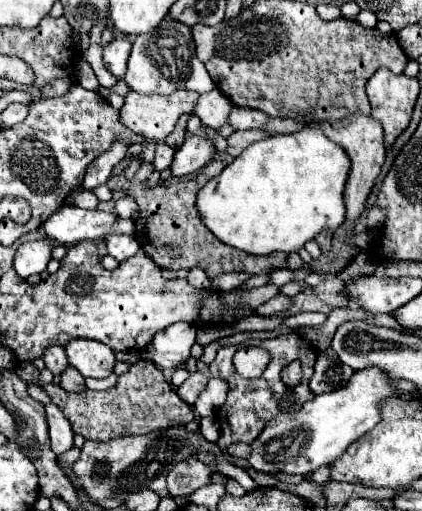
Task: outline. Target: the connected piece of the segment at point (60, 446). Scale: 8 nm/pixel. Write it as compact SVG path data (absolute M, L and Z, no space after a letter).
M47 405L47 425L49 425L49 435L51 435L51 449L53 453L61 455L73 447L73 431L65 415L57 405Z

